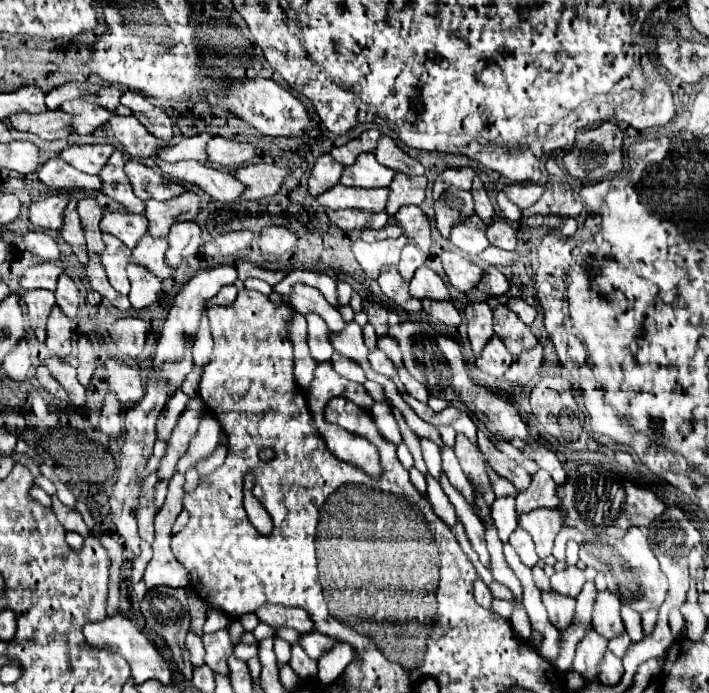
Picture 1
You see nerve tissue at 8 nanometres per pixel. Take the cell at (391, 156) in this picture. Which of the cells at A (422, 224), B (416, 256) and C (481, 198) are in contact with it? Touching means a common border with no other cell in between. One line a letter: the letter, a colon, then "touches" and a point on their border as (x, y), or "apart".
A: apart
B: apart
C: apart

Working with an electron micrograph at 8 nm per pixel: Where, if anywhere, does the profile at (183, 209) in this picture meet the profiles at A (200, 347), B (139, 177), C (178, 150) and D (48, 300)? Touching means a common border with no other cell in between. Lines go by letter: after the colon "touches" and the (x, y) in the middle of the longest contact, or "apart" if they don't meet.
A: apart
B: touches (165, 200)
C: apart
D: apart

